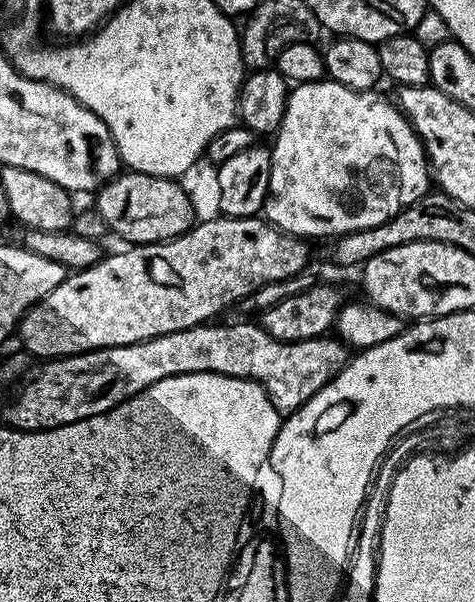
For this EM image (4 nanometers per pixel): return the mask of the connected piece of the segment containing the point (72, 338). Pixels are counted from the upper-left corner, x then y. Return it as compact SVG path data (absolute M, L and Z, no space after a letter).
M215 216L209 222L197 221L191 230L168 242L132 244L128 250L101 257L90 268L69 273L54 292L31 306L18 323L18 338L33 359L51 360L101 350L107 346L125 346L145 342L166 332L182 332L191 326L203 326L227 306L234 307L268 282L284 281L309 269L305 239L286 234L260 216L230 218Z

